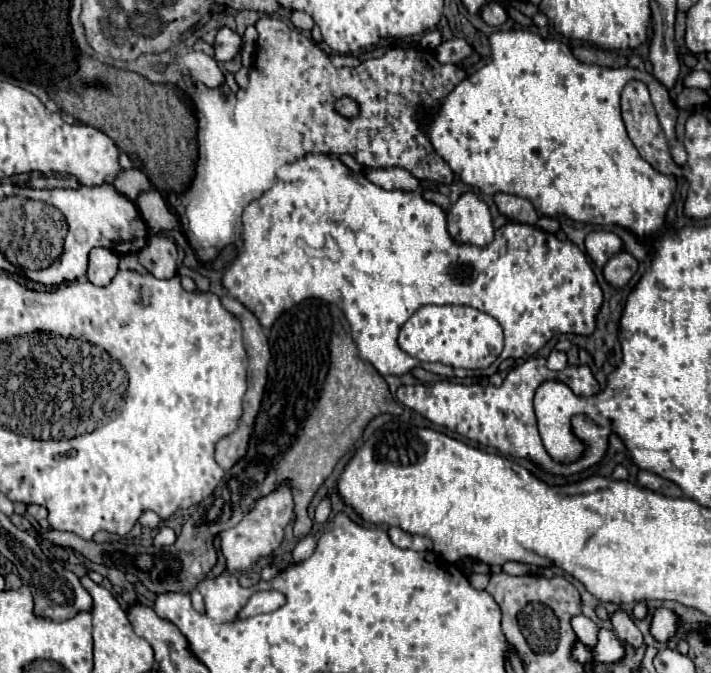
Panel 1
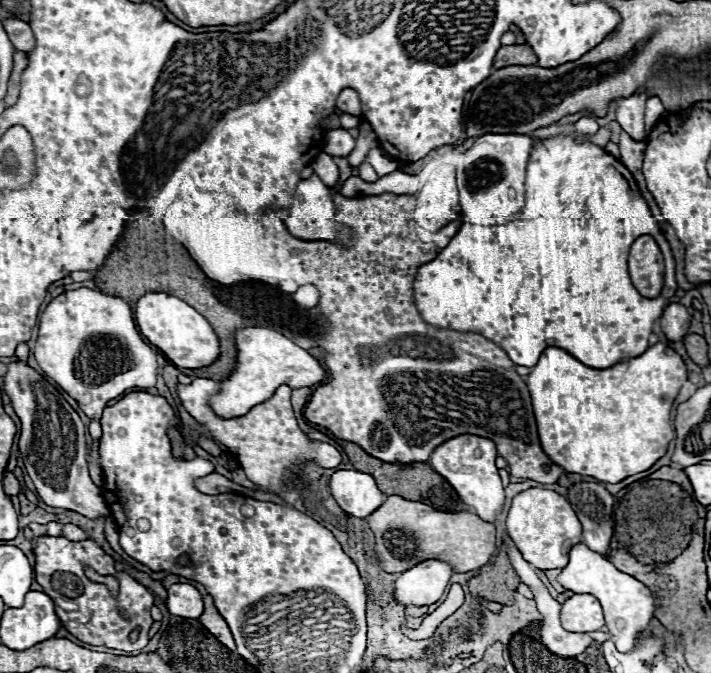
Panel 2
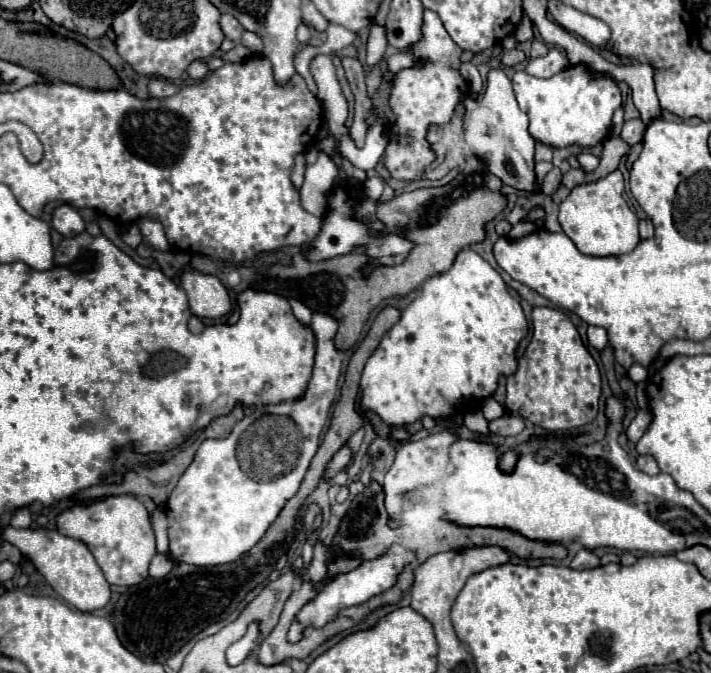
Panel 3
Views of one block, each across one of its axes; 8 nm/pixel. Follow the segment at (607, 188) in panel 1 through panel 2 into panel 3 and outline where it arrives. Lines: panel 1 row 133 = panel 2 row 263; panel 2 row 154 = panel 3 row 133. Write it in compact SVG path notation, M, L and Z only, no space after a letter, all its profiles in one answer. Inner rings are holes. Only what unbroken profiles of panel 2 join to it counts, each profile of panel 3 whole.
M584 64L568 66L546 80L526 72L516 72L512 86L520 108L530 118L530 134L534 140L552 148L564 148L572 144L592 148L604 142L612 132L614 110L622 104L622 94L616 80L608 74L592 72Z

